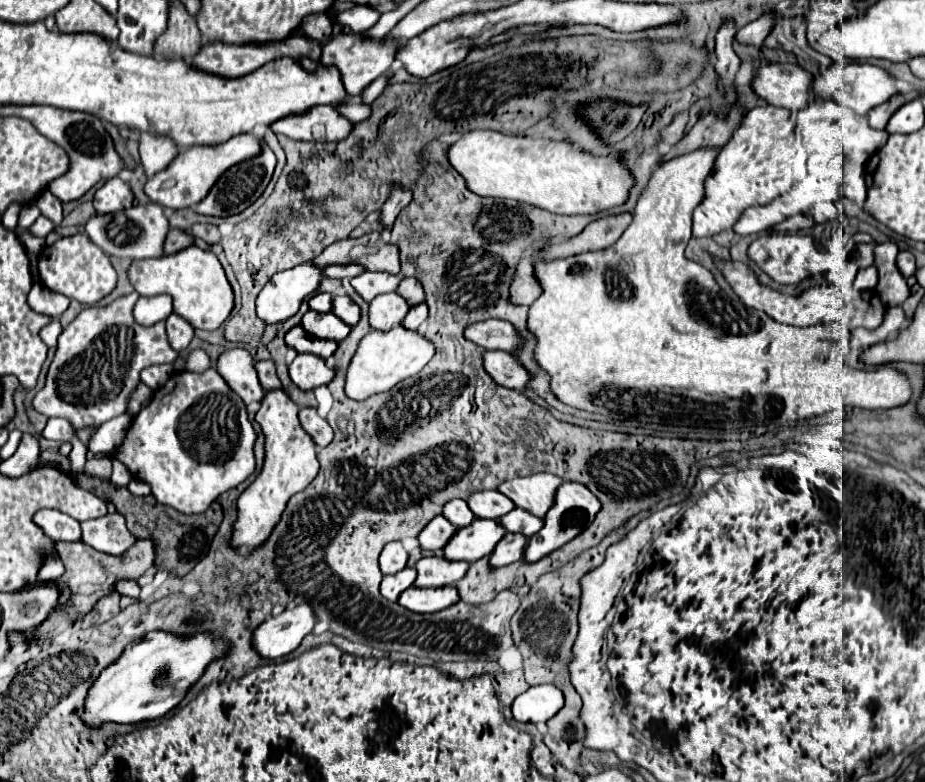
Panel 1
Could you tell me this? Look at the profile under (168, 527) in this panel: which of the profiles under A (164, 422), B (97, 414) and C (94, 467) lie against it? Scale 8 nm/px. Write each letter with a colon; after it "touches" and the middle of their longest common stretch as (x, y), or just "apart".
A: touches (181, 511)
B: apart
C: touches (96, 476)

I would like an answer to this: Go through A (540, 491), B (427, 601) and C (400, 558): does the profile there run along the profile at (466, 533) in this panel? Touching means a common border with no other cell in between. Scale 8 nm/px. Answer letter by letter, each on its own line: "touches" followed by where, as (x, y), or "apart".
A: apart
B: apart
C: apart

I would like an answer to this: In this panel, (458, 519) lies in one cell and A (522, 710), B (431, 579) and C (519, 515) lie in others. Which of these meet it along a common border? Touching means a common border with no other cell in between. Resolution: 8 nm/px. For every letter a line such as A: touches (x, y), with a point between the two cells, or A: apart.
A: apart
B: apart
C: apart

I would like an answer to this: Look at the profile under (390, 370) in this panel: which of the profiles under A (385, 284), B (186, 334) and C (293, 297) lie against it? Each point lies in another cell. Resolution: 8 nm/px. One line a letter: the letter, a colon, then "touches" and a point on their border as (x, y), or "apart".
A: apart
B: apart
C: apart

